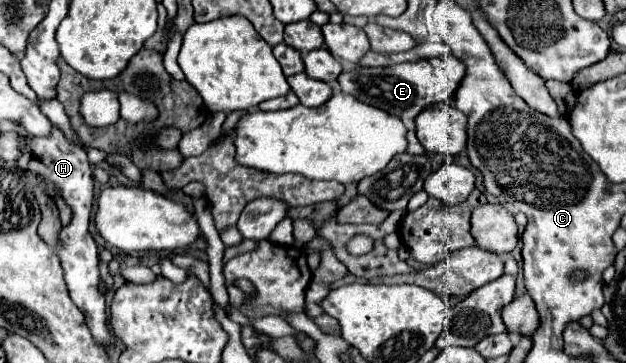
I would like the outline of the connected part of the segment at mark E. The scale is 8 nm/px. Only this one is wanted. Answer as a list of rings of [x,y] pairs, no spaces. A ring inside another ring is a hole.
[[[444,54],[430,60],[396,64],[392,68],[358,68],[352,72],[342,72],[338,82],[342,92],[380,108],[400,120],[414,120],[424,108],[440,102],[448,102],[466,74],[466,66],[452,54]]]

